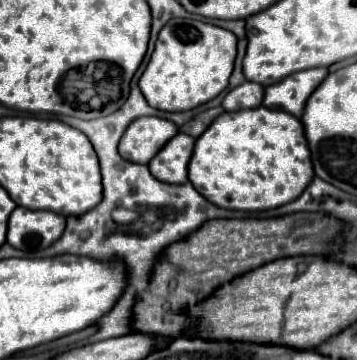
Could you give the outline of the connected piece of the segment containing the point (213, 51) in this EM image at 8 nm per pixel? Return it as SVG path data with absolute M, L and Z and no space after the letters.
M174 18L166 24L156 40L156 50L140 78L140 90L146 102L158 110L184 112L216 98L226 86L234 70L236 36L220 26Z

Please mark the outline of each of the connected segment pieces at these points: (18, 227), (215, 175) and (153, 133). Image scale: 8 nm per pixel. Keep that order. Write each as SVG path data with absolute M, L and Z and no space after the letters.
M14 208L8 224L8 244L18 250L44 250L56 242L66 226L66 218L48 210Z
M266 106L220 114L196 140L188 172L192 186L202 196L206 196L206 200L230 210L270 210L284 206L286 202L298 198L314 178L302 122L296 116L290 116L288 112Z
M156 116L134 120L120 140L120 156L128 162L148 164L152 156L178 132L176 124Z

